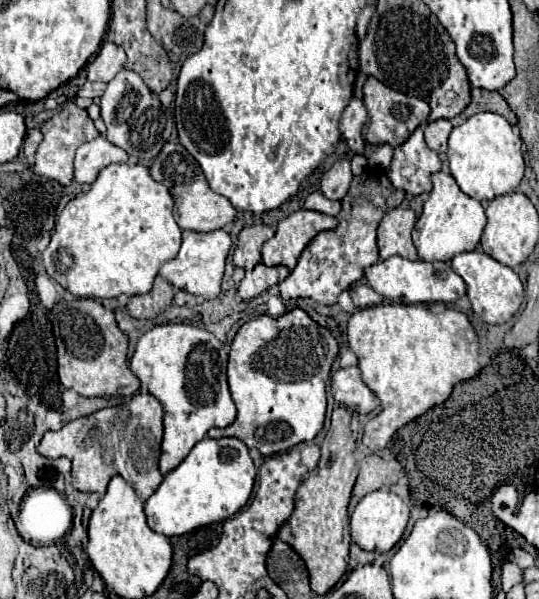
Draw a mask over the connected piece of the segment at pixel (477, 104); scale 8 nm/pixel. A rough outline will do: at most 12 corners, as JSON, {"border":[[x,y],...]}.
{"border":[[473,89],[469,107],[461,119],[491,111],[503,115],[511,125],[515,113],[499,91]]}

